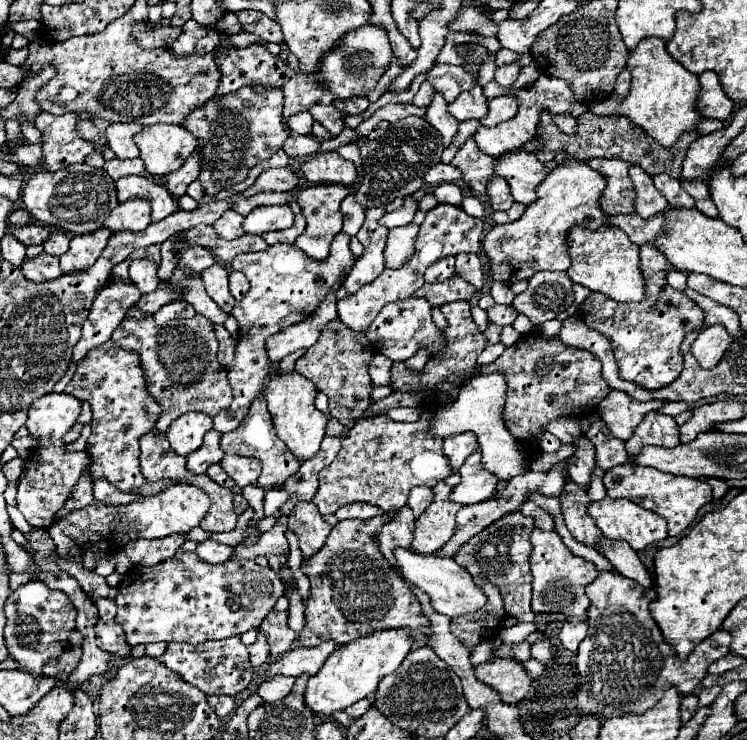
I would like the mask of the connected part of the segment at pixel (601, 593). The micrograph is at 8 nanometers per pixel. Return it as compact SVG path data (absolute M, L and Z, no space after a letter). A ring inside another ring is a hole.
M599 572L599 576L587 584L585 592L591 606L587 610L589 634L577 650L577 670L581 674L577 708L581 714L597 714L601 718L627 712L641 714L653 708L671 686L677 686L681 694L691 694L707 676L709 664L729 654L731 634L727 630L717 630L695 646L687 660L681 660L675 648L663 638L649 612L655 590L643 588L617 572Z

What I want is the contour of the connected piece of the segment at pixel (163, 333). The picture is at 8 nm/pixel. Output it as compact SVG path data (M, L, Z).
M131 308L111 340L123 350L135 352L139 356L147 392L163 408L151 430L153 434L163 434L175 418L189 410L215 416L219 410L231 404L233 392L227 380L227 372L217 362L219 344L215 330L205 316L197 314L191 320L175 320L157 326L151 314L143 314Z

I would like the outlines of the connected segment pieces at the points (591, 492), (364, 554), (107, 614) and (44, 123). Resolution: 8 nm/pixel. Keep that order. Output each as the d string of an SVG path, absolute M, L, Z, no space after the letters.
M593 475L591 486L588 488L588 496L591 501L598 501L606 496L602 477Z
M389 514L373 516L371 520L343 520L331 528L331 534L323 544L323 548L313 558L303 562L301 568L311 580L311 598L305 604L305 628L299 640L301 646L317 646L319 642L331 638L339 644L347 644L373 630L389 630L389 628L407 628L409 638L415 644L427 646L429 634L425 632L425 628L429 626L429 618L421 612L421 604L417 596L407 586L403 586L399 574L395 574L391 564L379 552L377 536L387 520Z
M97 598L95 600L95 606L99 610L101 620L113 620L115 618L117 608L115 608L115 600L113 598Z
M41 112L35 118L35 126L43 134L43 166L51 172L81 164L93 152L93 144L81 140L75 132L75 114L53 116Z

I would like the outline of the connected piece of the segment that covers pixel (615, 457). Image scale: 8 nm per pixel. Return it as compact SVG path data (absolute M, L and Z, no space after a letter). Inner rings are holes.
M591 418L591 426L585 436L593 443L593 446L597 448L597 466L601 470L609 470L613 466L619 466L619 464L625 464L627 462L627 452L625 452L625 442L607 436L603 430L603 422L601 418Z

